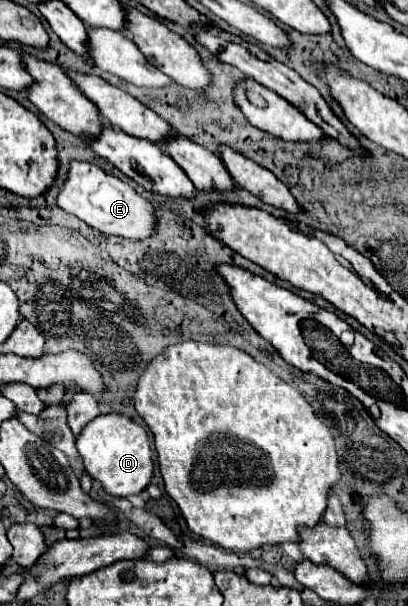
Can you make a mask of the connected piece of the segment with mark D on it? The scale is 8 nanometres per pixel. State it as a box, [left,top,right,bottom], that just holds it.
[76,413,154,497]

